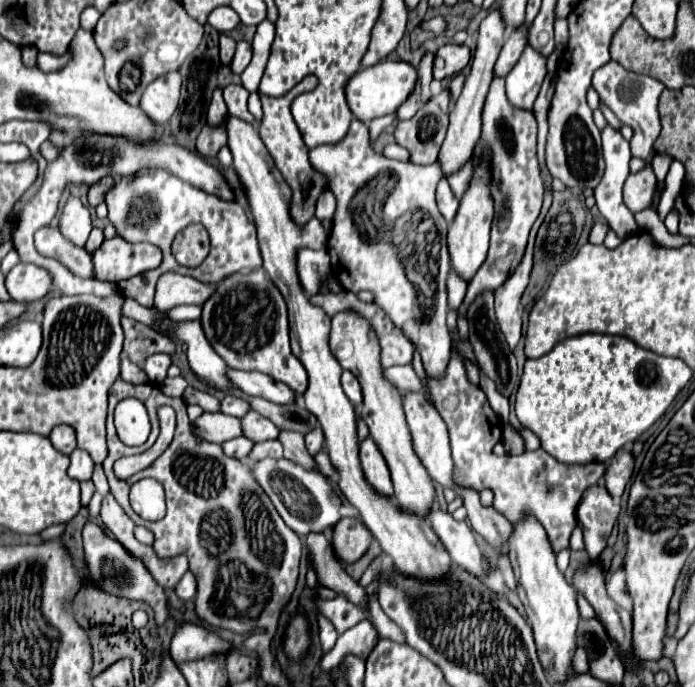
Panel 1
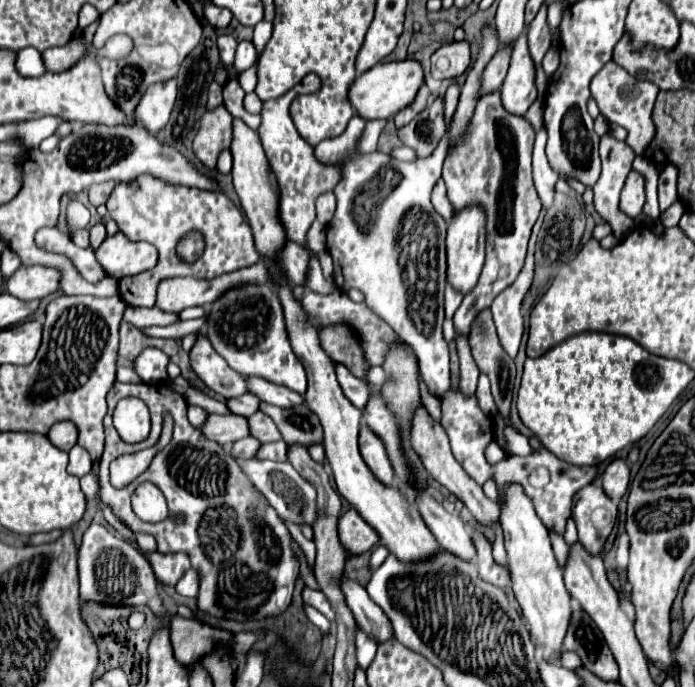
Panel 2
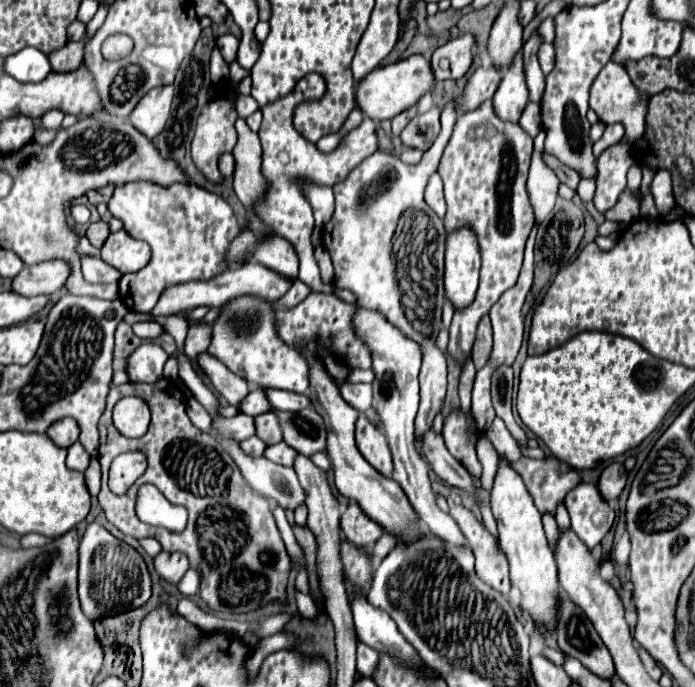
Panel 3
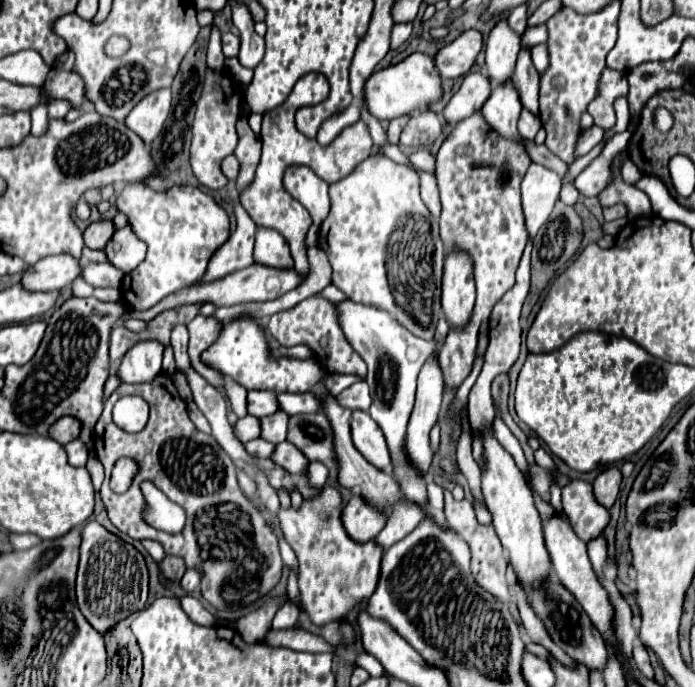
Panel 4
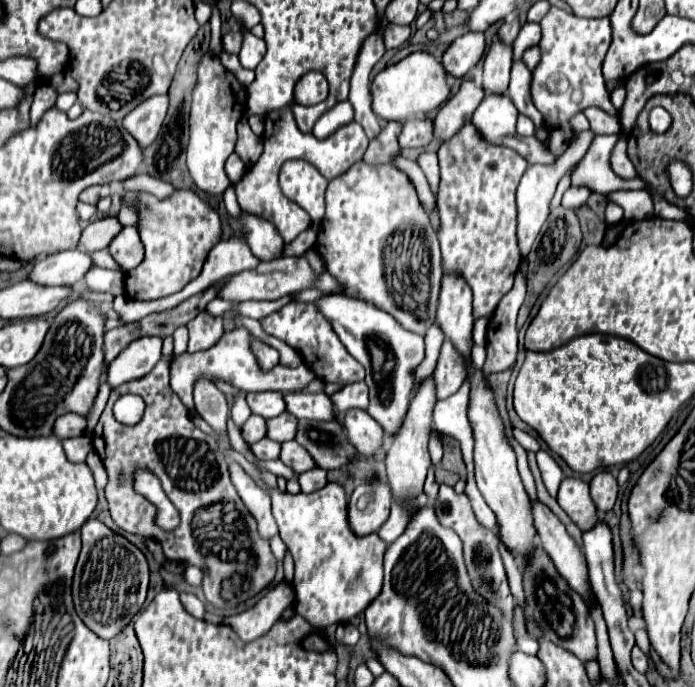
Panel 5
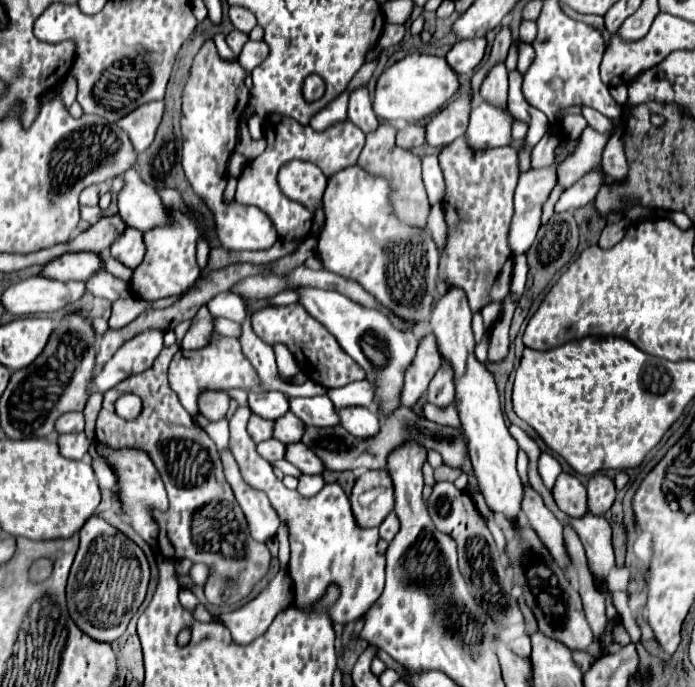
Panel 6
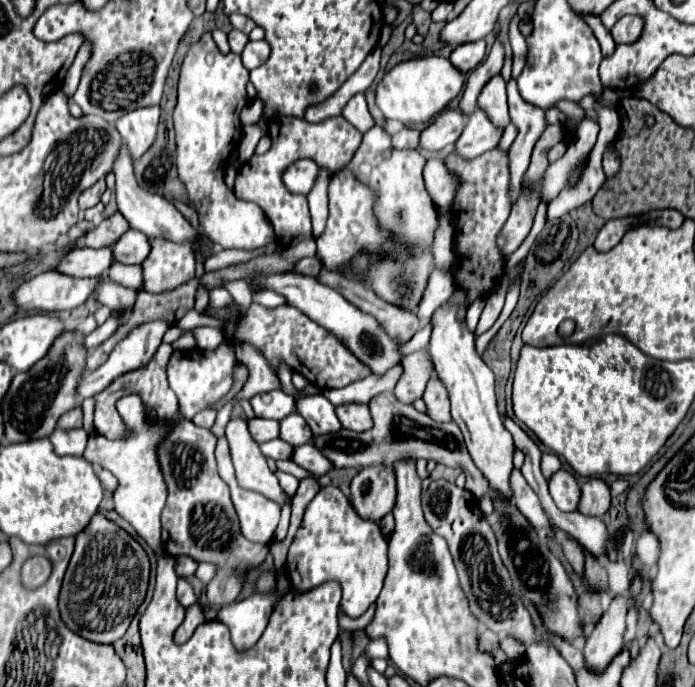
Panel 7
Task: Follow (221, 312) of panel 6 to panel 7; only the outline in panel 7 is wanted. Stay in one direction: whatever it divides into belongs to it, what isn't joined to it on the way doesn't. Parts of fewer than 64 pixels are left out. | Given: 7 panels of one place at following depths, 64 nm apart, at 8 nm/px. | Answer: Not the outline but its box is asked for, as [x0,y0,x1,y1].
[210,288,232,308]

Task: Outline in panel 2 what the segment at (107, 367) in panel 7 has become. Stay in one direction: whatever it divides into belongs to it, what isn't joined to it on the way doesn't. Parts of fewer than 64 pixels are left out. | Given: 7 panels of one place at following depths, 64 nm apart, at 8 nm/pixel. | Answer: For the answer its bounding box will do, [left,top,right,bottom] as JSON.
[134,348,170,384]

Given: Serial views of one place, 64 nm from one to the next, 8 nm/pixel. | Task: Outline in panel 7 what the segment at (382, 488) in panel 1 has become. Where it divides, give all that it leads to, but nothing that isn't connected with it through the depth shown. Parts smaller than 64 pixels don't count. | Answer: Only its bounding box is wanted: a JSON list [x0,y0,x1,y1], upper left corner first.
[336,404,372,432]

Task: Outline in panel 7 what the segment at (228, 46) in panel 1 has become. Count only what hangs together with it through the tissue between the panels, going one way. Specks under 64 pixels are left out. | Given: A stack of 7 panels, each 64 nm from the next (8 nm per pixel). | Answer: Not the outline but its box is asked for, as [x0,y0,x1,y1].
[228,30,248,54]

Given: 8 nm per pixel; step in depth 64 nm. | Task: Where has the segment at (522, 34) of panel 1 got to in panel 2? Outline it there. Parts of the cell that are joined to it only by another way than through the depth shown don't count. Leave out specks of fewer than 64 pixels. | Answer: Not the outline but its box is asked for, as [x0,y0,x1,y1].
[480,48,512,96]

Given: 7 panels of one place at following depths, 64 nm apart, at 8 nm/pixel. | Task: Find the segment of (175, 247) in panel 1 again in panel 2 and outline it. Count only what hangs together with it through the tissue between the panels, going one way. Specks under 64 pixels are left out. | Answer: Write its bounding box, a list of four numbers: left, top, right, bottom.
[180,234,204,260]

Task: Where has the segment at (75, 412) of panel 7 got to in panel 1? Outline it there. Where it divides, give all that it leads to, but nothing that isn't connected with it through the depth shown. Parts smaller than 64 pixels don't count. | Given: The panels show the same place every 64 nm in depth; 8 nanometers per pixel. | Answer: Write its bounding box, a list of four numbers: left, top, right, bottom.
[50,424,76,454]

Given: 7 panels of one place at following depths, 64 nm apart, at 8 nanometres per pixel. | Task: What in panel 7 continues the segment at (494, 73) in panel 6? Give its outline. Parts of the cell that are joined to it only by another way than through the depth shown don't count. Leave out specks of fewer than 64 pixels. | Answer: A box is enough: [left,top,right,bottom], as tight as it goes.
[478,76,510,128]

